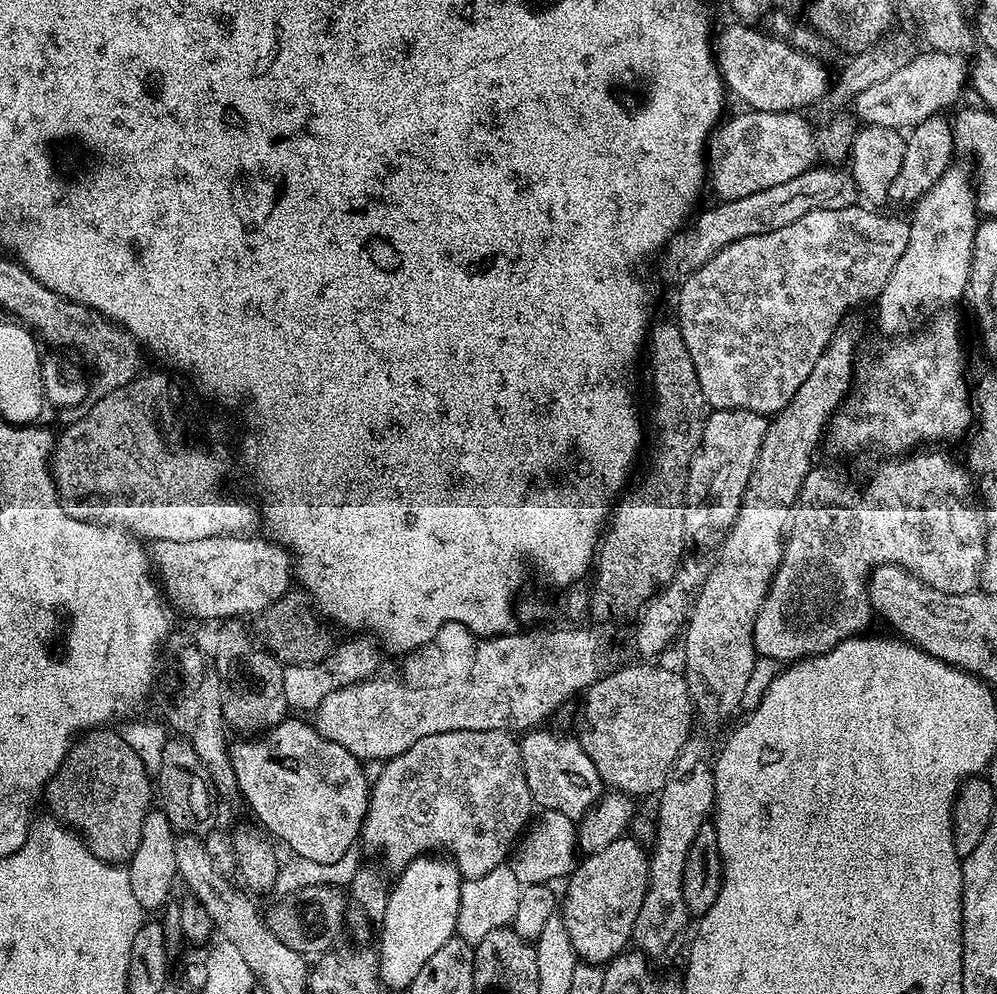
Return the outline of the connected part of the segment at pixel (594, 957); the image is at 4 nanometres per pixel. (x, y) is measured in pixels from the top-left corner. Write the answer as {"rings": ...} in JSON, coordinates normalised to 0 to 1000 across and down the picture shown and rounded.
{"rings":[[[627,839],[620,842],[612,851],[604,851],[591,857],[577,870],[569,882],[570,894],[564,897],[564,908],[560,921],[572,940],[579,963],[585,969],[599,972],[609,971],[610,967],[622,961],[631,953],[634,946],[636,928],[650,894],[650,867],[648,853],[641,844]]]}

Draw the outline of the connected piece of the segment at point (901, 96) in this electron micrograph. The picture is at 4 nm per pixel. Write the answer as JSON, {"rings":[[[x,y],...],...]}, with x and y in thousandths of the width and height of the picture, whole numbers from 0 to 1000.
{"rings":[[[928,49],[922,51],[918,57],[902,68],[898,73],[889,79],[876,85],[862,97],[856,100],[855,109],[858,115],[865,121],[868,126],[879,125],[886,129],[898,129],[900,131],[913,131],[917,126],[928,122],[929,119],[944,114],[947,110],[961,101],[961,92],[967,85],[970,86],[973,74],[973,64],[966,53],[961,55],[953,54],[951,51],[937,51]]]}

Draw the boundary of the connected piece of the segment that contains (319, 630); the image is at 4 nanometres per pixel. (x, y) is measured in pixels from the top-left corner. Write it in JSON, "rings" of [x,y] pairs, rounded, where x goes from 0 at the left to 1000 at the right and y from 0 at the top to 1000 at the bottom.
{"rings":[[[291,594],[283,602],[279,602],[271,610],[267,610],[255,621],[255,639],[260,647],[283,669],[303,670],[318,668],[331,659],[335,651],[335,643],[329,637],[330,629],[319,619],[310,599],[304,594]]]}

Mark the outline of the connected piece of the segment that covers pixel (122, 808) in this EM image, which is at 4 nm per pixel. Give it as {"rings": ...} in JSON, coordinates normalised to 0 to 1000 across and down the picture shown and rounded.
{"rings":[[[105,730],[103,732],[91,733],[79,741],[73,747],[72,752],[68,754],[68,762],[62,767],[62,771],[54,780],[52,780],[52,785],[48,788],[48,792],[44,794],[44,800],[42,802],[43,808],[48,808],[48,813],[53,822],[59,825],[61,829],[72,834],[73,837],[77,838],[81,845],[87,850],[91,855],[93,860],[95,860],[100,865],[105,865],[108,868],[121,868],[126,864],[129,864],[132,857],[136,855],[139,851],[139,843],[142,838],[142,827],[146,823],[146,819],[149,814],[153,812],[154,809],[154,789],[150,784],[150,777],[144,774],[145,766],[142,764],[139,757],[131,754],[130,751],[123,744],[121,737],[119,735],[111,736],[113,733],[111,731]]]}

